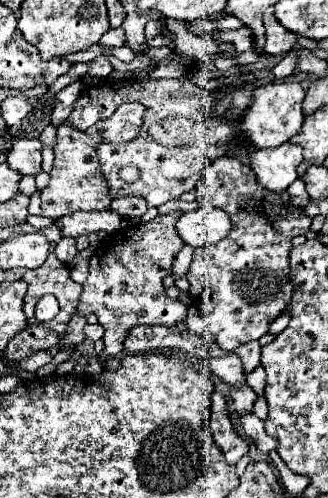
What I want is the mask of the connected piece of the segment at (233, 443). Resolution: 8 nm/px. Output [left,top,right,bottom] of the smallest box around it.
[209,392,249,464]

